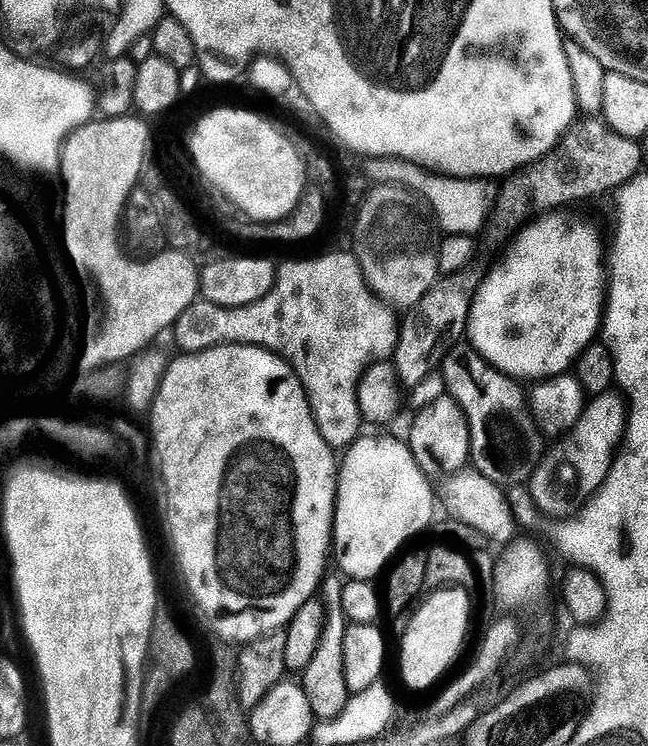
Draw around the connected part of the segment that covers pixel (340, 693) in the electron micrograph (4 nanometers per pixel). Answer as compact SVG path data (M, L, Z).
M327 575L321 583L320 600L325 611L322 640L310 667L302 676L302 687L306 698L310 701L313 717L319 721L335 719L342 713L350 699L344 670L345 630L348 625L345 612L342 610L344 582L339 575L336 576Z

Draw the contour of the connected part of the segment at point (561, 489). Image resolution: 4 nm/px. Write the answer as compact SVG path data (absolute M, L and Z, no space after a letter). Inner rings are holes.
M609 394L589 399L570 433L570 439L557 443L560 444L557 448L549 447L543 453L543 460L540 461L539 468L530 481L535 507L539 511L541 508L542 511L557 516L560 522L575 517L606 482L627 426L628 413L623 395ZM568 442L569 444L564 444ZM548 492L556 492L556 496L548 496Z

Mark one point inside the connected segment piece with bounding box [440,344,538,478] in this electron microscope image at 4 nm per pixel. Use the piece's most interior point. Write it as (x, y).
(486, 396)

